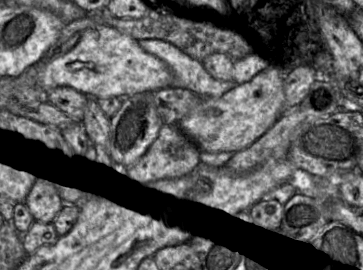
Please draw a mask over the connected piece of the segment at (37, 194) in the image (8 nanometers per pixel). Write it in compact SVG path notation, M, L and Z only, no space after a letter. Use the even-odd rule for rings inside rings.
M33 174L32 186L24 204L35 221L52 223L62 208L53 179Z

